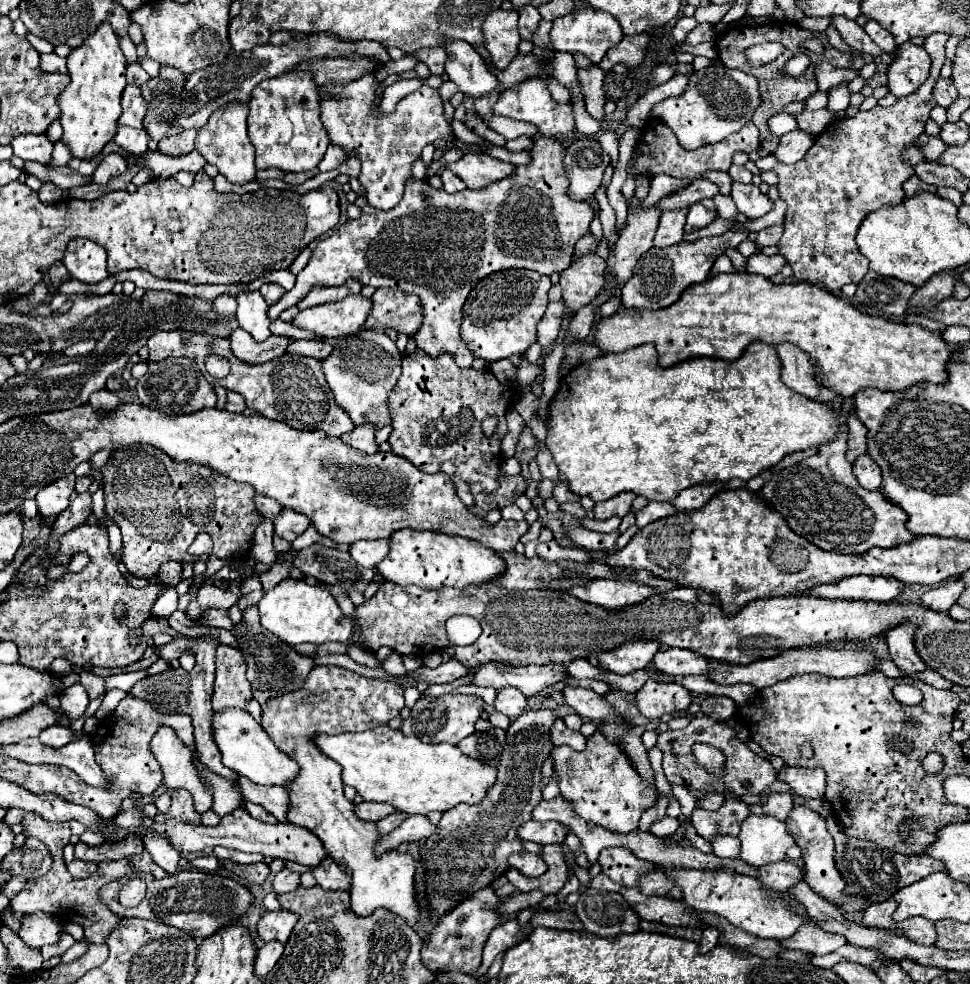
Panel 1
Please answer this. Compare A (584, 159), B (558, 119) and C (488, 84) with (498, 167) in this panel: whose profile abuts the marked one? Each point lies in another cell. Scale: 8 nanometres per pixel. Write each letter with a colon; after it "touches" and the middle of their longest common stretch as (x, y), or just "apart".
A: apart
B: apart
C: apart

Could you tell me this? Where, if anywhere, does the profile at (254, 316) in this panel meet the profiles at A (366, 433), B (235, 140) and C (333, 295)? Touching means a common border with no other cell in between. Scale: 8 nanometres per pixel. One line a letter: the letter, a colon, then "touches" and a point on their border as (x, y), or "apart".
A: apart
B: apart
C: apart

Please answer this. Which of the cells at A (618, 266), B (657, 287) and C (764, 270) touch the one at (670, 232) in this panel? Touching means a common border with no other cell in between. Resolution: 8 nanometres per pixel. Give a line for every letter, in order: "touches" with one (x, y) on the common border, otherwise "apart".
A: touches (656, 229)
B: touches (668, 245)
C: apart

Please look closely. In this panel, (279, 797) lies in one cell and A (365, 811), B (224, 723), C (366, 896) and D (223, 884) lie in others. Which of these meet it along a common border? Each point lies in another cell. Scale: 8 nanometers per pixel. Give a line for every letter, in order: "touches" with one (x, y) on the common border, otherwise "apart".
A: apart
B: touches (260, 783)
C: touches (287, 804)
D: apart

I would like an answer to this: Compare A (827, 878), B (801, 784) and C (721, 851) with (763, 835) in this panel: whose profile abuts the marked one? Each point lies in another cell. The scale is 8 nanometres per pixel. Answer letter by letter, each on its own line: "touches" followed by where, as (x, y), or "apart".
A: touches (789, 833)
B: apart
C: touches (740, 846)

